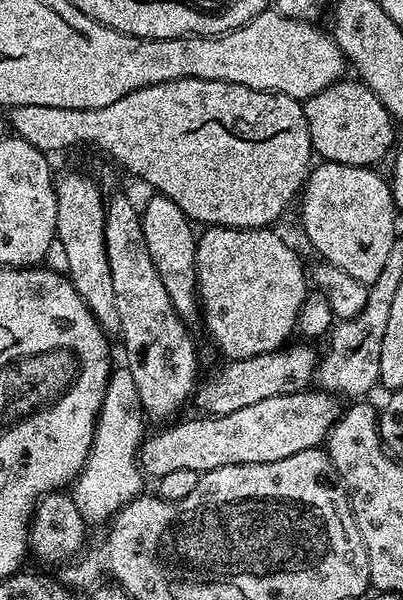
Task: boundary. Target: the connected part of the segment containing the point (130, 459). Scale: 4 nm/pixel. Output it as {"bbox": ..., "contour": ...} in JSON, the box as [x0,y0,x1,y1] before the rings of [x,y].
{"bbox":[69,372,145,526],"contour":[[[120,372],[116,373],[103,399],[87,460],[69,488],[71,500],[81,510],[81,518],[91,526],[106,525],[115,513],[144,491],[145,473],[139,466],[139,448],[145,439],[145,413],[137,394],[137,382],[131,380],[130,372]]]}

